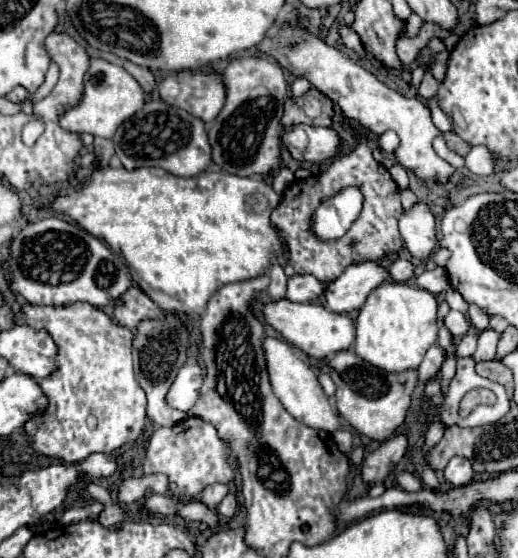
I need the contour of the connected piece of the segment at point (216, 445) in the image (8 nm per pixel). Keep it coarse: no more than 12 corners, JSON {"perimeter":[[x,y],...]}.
{"perimeter":[[188,417],[152,433],[144,475],[164,473],[164,495],[190,503],[230,483],[228,447]]}

